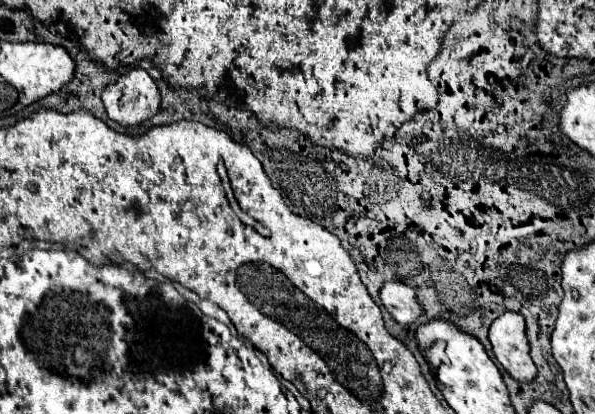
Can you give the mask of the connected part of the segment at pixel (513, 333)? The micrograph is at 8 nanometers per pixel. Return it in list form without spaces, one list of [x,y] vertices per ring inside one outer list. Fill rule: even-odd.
[[[509,310],[503,312],[489,328],[489,342],[493,346],[495,358],[515,380],[533,380],[533,374],[537,374],[537,370],[529,356],[525,320],[521,314]]]

